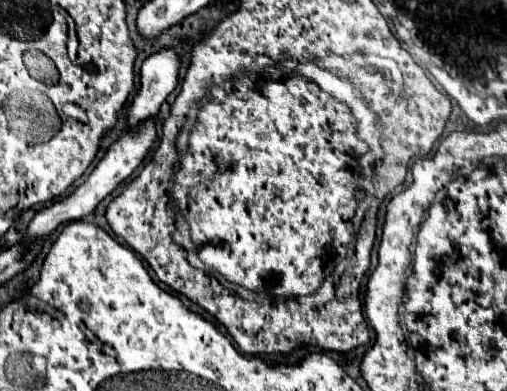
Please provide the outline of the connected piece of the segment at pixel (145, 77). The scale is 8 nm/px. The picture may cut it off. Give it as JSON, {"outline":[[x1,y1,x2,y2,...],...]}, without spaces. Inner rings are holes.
{"outline":[[162,49,150,55,140,67,140,91,126,111,126,129,132,131,140,123,154,117,164,99,178,83,178,55,172,49]]}

